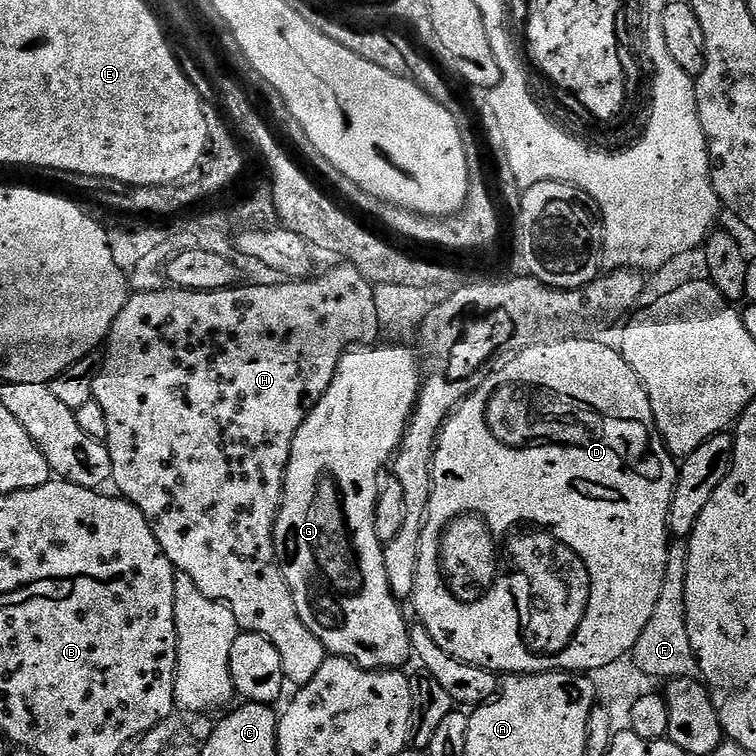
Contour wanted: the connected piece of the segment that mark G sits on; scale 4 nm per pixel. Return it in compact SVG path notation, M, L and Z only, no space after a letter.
M373 343L371 346L356 346L345 352L338 362L338 370L326 390L326 394L313 406L307 418L302 422L298 434L292 443L290 458L284 475L284 497L280 503L280 513L276 516L276 525L272 531L272 541L276 547L276 560L280 564L280 573L292 591L294 606L298 606L298 618L320 639L325 649L333 657L350 660L365 670L400 670L408 660L408 624L404 621L401 601L390 590L390 582L386 578L384 565L384 545L378 542L378 534L374 534L374 510L376 499L382 487L380 471L389 467L390 461L400 448L404 432L408 428L408 419L416 408L416 400L420 397L422 383L422 364L408 348L400 344Z

